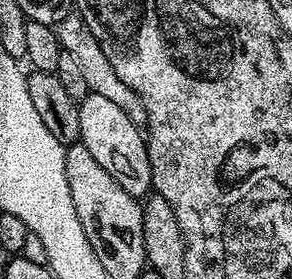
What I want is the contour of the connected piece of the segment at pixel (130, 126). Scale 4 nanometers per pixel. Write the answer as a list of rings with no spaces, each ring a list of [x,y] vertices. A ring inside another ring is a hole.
[[[89,93],[87,97],[80,99],[77,111],[79,112],[79,139],[80,145],[95,156],[96,162],[101,167],[107,168],[111,176],[122,188],[138,200],[144,199],[150,193],[153,185],[151,176],[151,164],[149,163],[149,147],[146,135],[138,123],[123,112],[111,100],[103,96]]]

